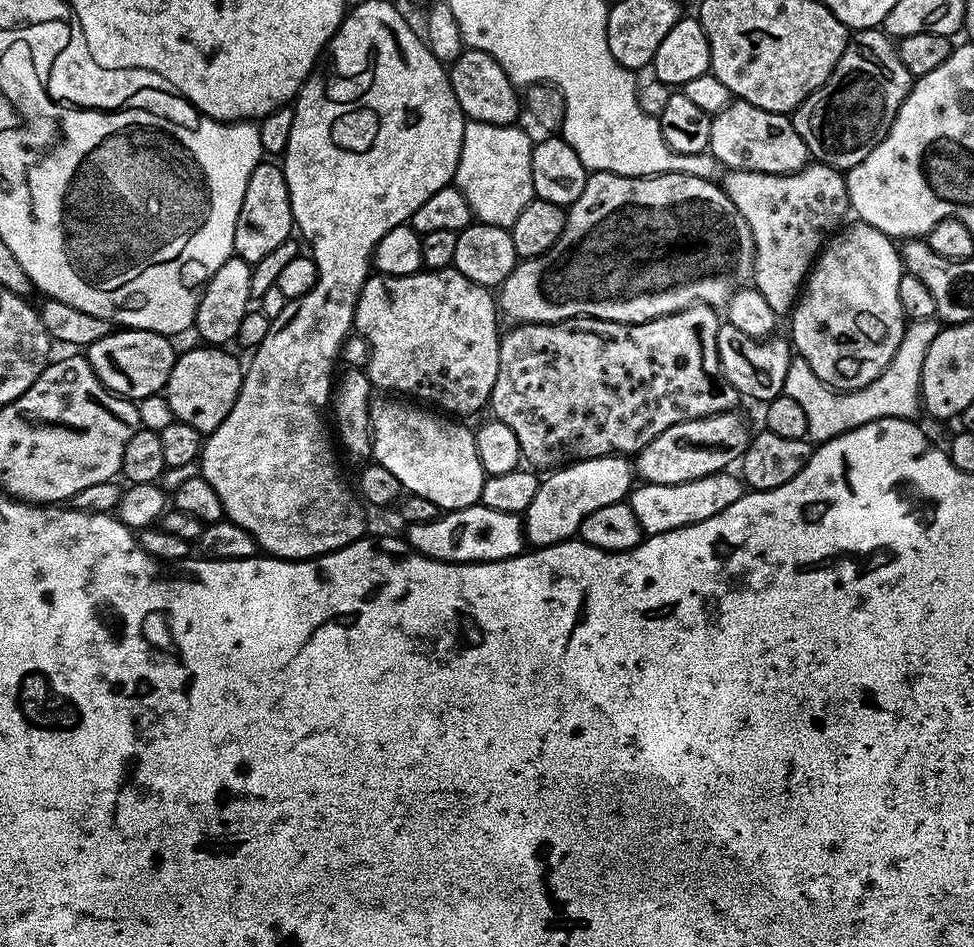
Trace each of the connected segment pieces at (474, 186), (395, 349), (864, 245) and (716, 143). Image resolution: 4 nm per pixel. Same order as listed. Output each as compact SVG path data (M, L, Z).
M468 120L464 125L462 138L462 154L456 167L454 177L455 187L462 190L466 202L470 202L473 217L479 223L490 226L502 226L511 229L514 222L518 222L518 214L526 210L526 206L535 197L534 178L532 177L532 149L534 140L531 140L520 126L510 124L487 124L477 120Z
M434 268L421 270L409 276L382 276L372 274L365 284L359 285L360 297L356 303L356 319L354 328L359 335L366 338L368 343L368 381L372 383L373 389L382 391L384 394L399 394L404 398L411 398L416 402L423 402L433 409L444 414L451 414L456 418L468 418L471 412L476 412L480 407L487 405L492 398L494 382L498 378L498 366L500 365L500 337L502 335L501 321L498 319L498 300L489 289L478 286L478 282L470 282L466 274L462 274L457 268Z
M863 222L841 227L820 250L808 279L790 313L792 319L791 343L795 351L807 362L810 370L818 374L823 384L837 390L852 392L866 386L886 370L890 358L898 350L906 335L906 317L902 302L898 302L898 282L902 275L902 256L894 245L893 237L882 234L874 226Z
M733 99L718 115L711 117L708 147L725 169L750 170L762 174L790 174L809 163L806 142L794 130L791 119L783 112L762 110L745 100Z

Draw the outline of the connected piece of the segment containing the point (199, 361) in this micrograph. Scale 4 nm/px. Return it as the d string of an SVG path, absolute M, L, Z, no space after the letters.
M199 346L200 348L192 348L189 352L181 351L177 355L174 366L170 370L170 378L168 379L168 387L166 395L170 402L170 410L173 417L181 420L184 424L194 426L194 430L198 430L201 434L207 434L214 431L219 424L226 418L226 414L230 414L230 410L234 406L234 402L240 393L240 387L244 381L245 369L239 364L234 357L220 346Z

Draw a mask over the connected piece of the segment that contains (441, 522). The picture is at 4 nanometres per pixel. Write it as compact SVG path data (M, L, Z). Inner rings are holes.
M481 503L445 511L434 521L408 524L406 530L408 544L418 554L447 564L498 562L514 558L526 548L523 519L502 514L502 510L490 510L490 506Z

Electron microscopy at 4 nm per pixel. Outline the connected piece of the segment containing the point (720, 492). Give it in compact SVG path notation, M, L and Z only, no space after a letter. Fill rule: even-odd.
M731 471L716 472L713 476L703 476L690 482L677 484L645 484L637 483L633 487L626 502L634 510L634 518L638 518L638 526L645 537L666 534L670 530L678 530L690 526L694 522L706 522L706 518L714 518L714 514L722 514L726 506L731 506L742 498L746 485L739 475L731 476Z

